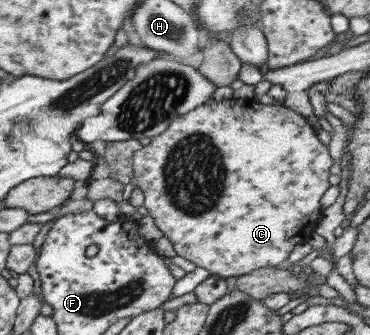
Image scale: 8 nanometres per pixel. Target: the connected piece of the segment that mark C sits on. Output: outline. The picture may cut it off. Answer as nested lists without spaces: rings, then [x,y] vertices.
[[[230,98],[199,105],[196,109],[175,117],[162,133],[151,138],[147,145],[131,155],[131,162],[136,187],[144,196],[143,206],[154,220],[154,225],[172,244],[177,255],[192,262],[196,267],[206,269],[210,275],[224,279],[240,277],[262,267],[282,266],[295,245],[306,243],[310,239],[321,216],[319,200],[330,186],[328,169],[332,165],[326,140],[310,119],[286,108],[283,104],[272,104],[264,99],[250,101]]]

